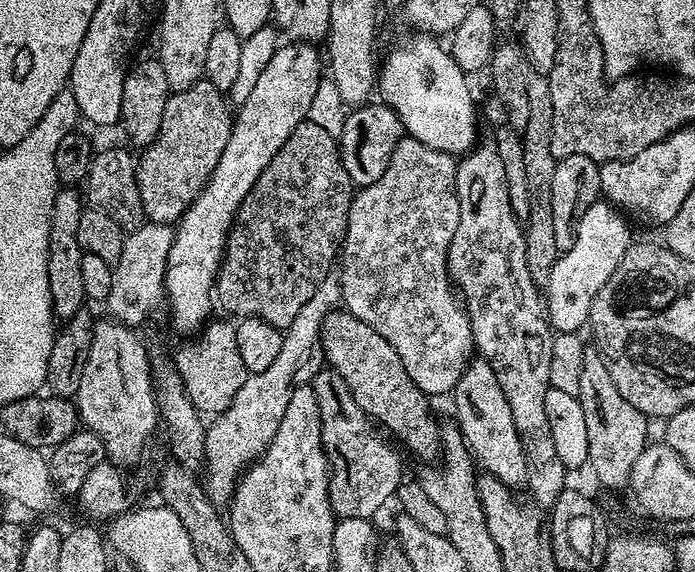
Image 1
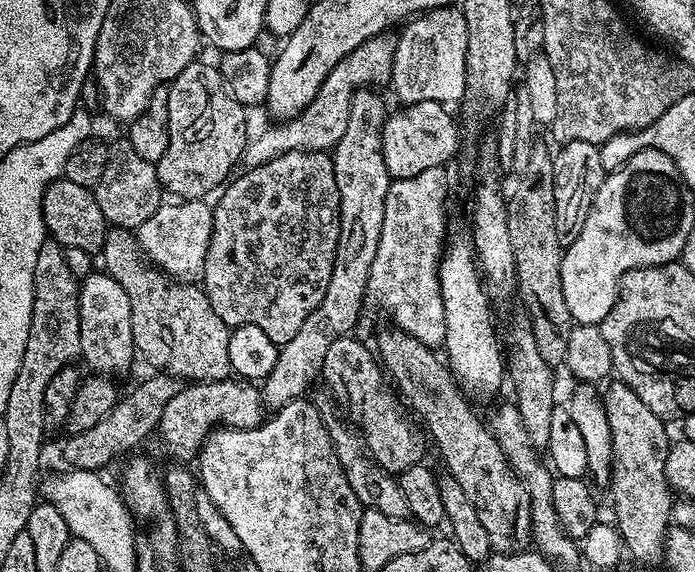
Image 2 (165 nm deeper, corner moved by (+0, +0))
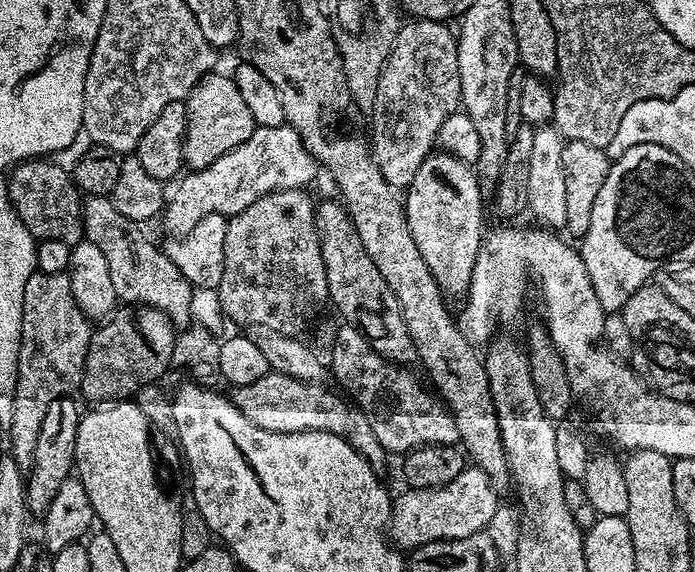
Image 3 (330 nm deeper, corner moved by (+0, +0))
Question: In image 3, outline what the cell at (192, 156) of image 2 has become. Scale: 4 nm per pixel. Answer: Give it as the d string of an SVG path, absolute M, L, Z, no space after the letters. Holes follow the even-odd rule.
M231 75L203 76L187 98L188 134L184 145L184 162L189 169L209 167L212 162L221 158L227 151L246 142L254 134L257 125L254 114L250 114L242 94L238 91L235 79Z

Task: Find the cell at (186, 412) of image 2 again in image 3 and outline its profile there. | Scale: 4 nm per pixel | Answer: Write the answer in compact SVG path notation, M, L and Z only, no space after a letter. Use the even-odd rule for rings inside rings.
M269 370L258 382L231 389L230 399L254 426L271 432L329 432L344 436L352 426L353 409L349 401L339 391L331 392L327 383L311 384L286 374Z

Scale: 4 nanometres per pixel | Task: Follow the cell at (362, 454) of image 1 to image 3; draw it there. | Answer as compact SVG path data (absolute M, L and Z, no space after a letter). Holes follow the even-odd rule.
M347 322L341 325L332 340L331 375L332 372L336 375L337 382L341 384L339 387L347 393L351 403L364 411L361 412L363 419L370 422L370 430L374 430L385 453L407 454L423 444L455 445L460 438L456 419L440 397L427 387L424 389L416 381L412 370L394 364L382 354L378 354L359 328Z

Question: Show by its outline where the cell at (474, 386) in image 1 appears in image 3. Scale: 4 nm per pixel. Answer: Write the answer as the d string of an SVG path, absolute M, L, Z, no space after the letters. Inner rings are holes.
M436 150L418 166L418 174L408 183L403 197L410 234L418 242L418 250L438 286L449 297L463 297L467 293L476 255L486 235L483 195L473 165L454 158L449 152Z

